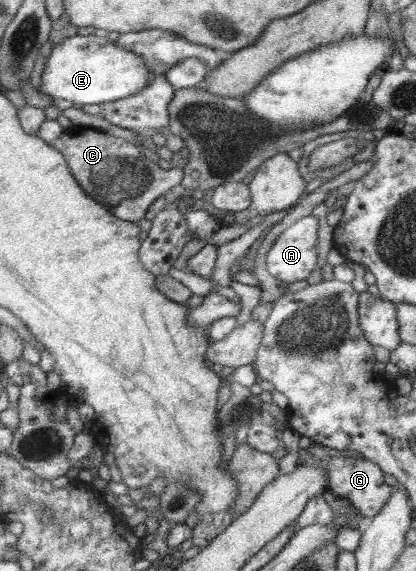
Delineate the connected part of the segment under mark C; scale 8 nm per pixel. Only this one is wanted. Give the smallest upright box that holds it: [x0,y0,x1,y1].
[50,127,182,223]

